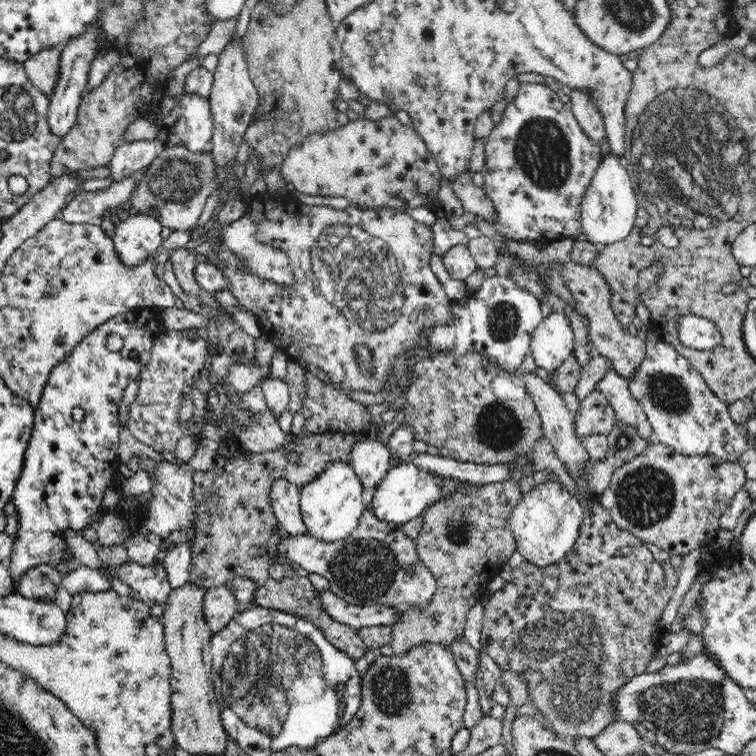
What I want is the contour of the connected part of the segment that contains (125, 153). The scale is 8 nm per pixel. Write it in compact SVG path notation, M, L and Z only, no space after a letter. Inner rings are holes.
M156 139L126 141L115 150L106 178L110 178L112 183L117 183L140 169L146 169L157 157L160 148L161 145Z

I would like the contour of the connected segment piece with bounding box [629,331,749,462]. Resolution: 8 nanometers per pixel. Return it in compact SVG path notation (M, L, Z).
M648 332L646 360L633 374L629 387L634 398L644 407L652 425L654 441L672 447L686 456L715 456L737 460L747 449L748 429L737 424L721 401L704 382L700 373L672 345Z

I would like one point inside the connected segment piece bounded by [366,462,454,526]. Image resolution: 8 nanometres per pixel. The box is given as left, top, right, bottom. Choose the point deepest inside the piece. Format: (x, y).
(406, 490)

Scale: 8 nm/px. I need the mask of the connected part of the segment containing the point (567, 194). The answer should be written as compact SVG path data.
M520 83L517 94L510 100L502 112L501 121L495 123L490 136L485 138L485 166L480 174L483 178L481 187L488 195L488 198L494 203L496 213L498 213L498 222L496 222L496 231L502 236L513 240L514 242L534 241L544 242L545 240L574 239L578 234L583 234L581 220L581 202L587 188L591 185L591 180L597 172L600 157L600 147L584 135L584 131L576 122L571 110L566 109L564 102L560 100L558 94L551 90L546 83Z

